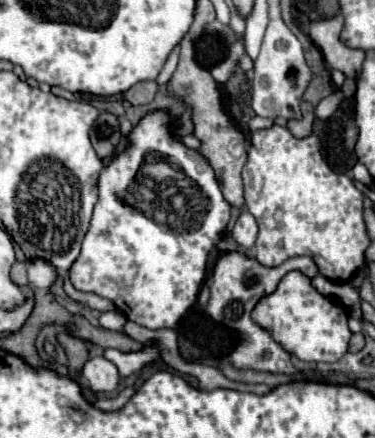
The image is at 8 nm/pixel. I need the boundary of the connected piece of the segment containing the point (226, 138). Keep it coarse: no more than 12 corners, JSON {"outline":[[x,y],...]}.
{"outline":[[181,41],[169,93],[191,107],[199,153],[223,197],[243,209],[245,135],[211,73]]}

